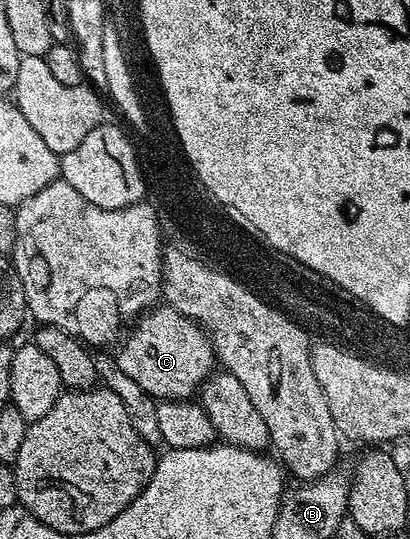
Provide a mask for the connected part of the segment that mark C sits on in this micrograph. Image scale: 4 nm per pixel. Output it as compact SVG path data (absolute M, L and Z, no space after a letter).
M165 303L149 309L135 322L135 325L136 330L128 338L125 336L119 342L121 345L120 350L116 353L116 365L120 368L121 375L129 377L142 392L156 397L157 402L187 401L195 398L204 382L214 373L214 367L212 367L214 354L208 334L195 321L191 321L189 317L182 315L171 305Z

